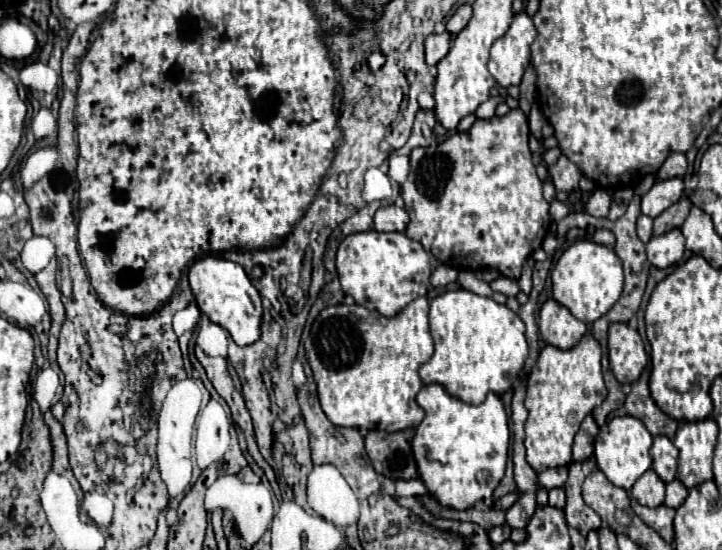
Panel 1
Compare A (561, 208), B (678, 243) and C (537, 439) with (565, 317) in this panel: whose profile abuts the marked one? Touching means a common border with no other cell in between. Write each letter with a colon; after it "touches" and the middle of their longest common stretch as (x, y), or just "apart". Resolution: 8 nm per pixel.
A: apart
B: apart
C: touches (567, 349)

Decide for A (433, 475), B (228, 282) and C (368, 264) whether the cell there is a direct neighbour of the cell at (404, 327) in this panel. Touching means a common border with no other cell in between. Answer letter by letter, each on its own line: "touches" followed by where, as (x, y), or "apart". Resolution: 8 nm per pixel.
A: touches (420, 406)
B: apart
C: touches (387, 315)

